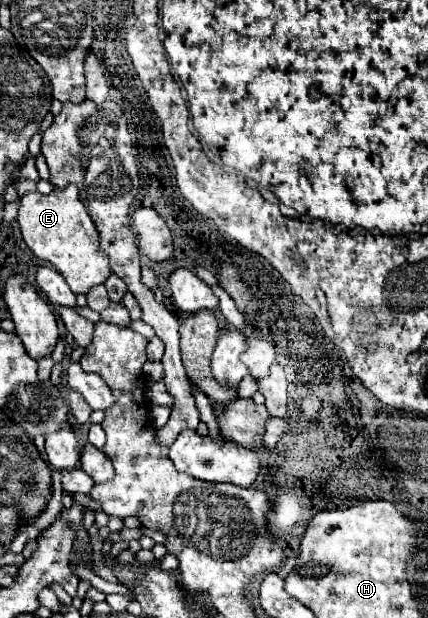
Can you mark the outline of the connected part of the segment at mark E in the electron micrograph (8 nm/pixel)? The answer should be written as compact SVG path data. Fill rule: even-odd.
M71 183L63 189L51 191L49 195L41 195L39 191L25 193L19 199L17 221L33 255L55 265L73 293L87 293L93 285L101 285L109 277L109 261L105 261L105 255L99 253L99 235L85 205L79 199L77 185Z

